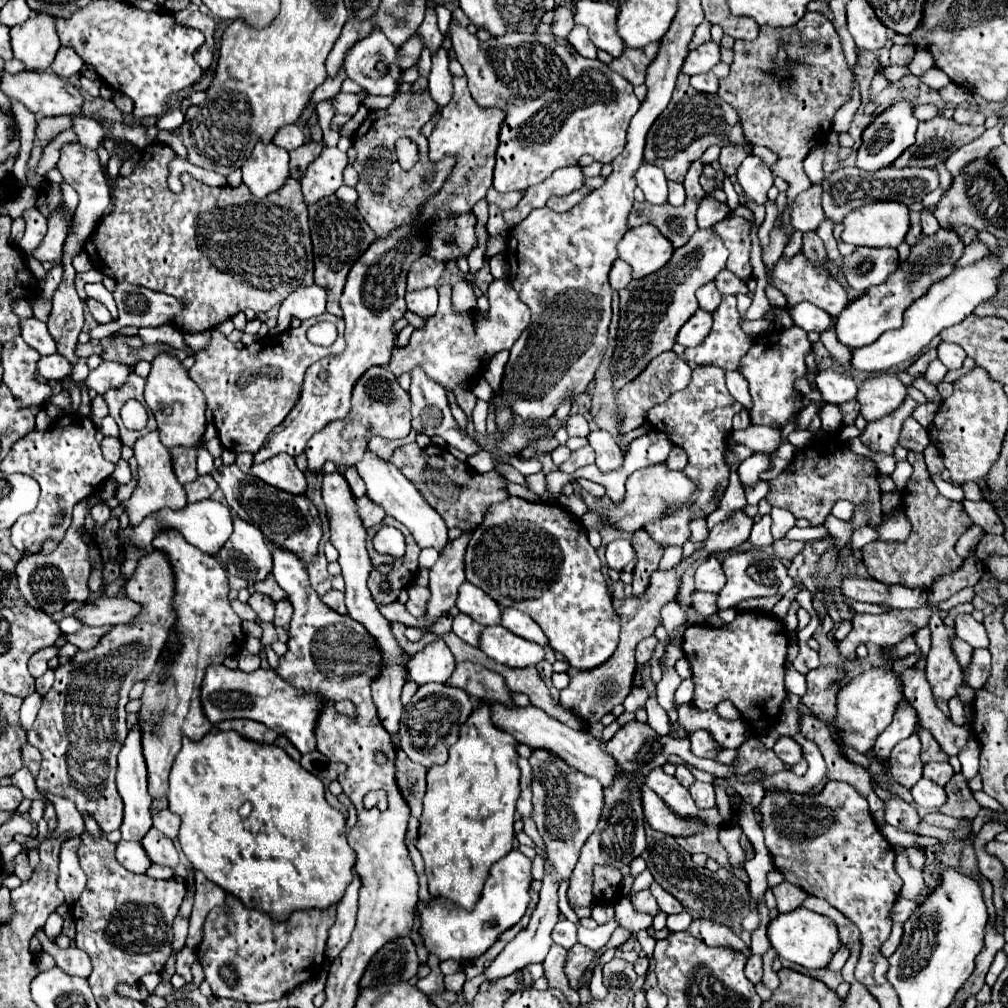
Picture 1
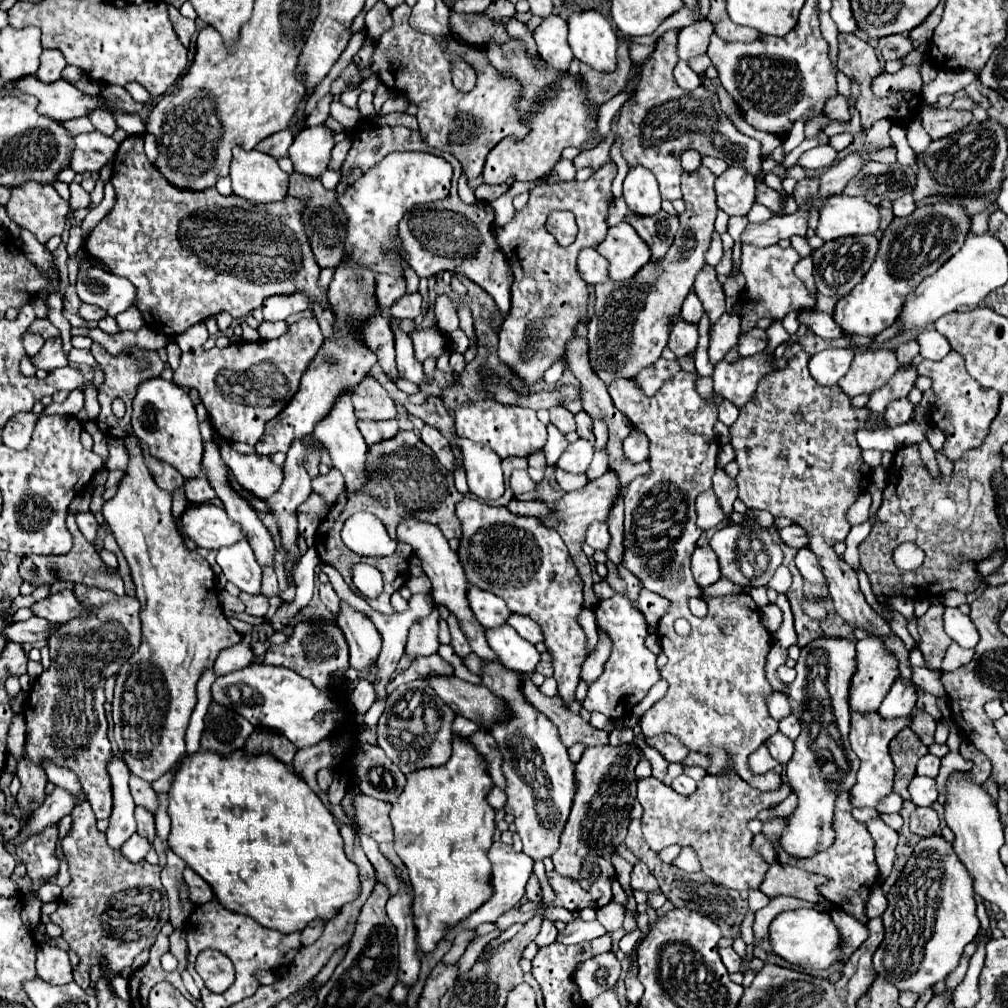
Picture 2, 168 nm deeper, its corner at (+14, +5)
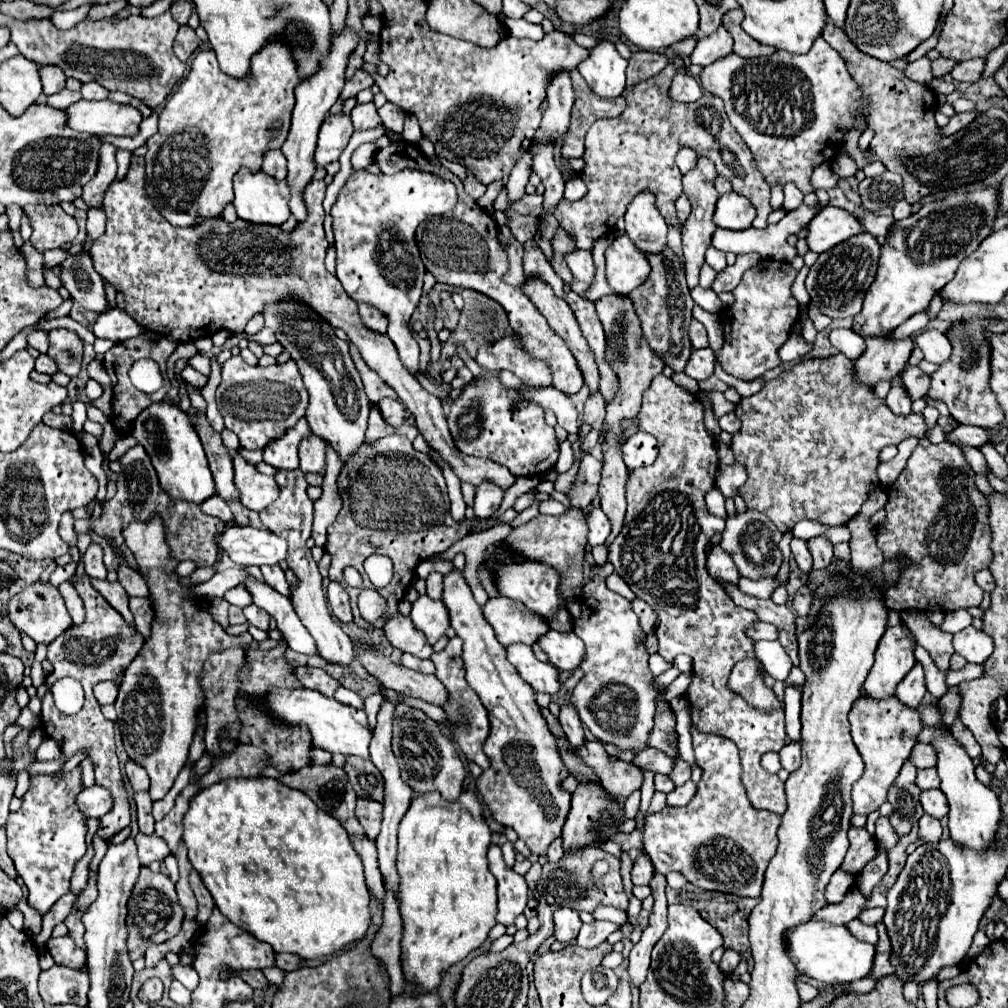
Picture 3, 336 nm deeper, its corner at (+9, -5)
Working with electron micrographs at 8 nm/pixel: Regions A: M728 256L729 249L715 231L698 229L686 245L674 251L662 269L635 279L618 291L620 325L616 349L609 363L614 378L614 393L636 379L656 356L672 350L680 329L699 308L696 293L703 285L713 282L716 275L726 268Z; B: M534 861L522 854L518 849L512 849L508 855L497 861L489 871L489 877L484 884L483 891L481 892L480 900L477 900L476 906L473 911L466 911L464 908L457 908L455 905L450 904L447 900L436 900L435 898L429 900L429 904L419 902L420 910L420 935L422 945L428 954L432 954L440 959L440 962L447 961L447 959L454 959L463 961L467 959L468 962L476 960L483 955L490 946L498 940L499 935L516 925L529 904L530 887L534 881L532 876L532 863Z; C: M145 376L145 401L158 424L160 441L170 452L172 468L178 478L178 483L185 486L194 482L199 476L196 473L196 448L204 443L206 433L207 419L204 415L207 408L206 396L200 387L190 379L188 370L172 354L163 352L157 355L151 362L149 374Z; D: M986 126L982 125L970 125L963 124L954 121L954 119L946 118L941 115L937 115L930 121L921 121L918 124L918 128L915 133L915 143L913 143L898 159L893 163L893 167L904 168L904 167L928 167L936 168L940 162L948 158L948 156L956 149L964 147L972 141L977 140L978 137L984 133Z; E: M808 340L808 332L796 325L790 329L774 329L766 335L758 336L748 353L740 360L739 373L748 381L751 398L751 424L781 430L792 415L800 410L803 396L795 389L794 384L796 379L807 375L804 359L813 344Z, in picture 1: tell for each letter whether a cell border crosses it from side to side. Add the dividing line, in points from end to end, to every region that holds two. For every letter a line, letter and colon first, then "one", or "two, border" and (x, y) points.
A: one
B: one
C: two, border (195, 448), (173, 446), (168, 449)
D: one
E: one

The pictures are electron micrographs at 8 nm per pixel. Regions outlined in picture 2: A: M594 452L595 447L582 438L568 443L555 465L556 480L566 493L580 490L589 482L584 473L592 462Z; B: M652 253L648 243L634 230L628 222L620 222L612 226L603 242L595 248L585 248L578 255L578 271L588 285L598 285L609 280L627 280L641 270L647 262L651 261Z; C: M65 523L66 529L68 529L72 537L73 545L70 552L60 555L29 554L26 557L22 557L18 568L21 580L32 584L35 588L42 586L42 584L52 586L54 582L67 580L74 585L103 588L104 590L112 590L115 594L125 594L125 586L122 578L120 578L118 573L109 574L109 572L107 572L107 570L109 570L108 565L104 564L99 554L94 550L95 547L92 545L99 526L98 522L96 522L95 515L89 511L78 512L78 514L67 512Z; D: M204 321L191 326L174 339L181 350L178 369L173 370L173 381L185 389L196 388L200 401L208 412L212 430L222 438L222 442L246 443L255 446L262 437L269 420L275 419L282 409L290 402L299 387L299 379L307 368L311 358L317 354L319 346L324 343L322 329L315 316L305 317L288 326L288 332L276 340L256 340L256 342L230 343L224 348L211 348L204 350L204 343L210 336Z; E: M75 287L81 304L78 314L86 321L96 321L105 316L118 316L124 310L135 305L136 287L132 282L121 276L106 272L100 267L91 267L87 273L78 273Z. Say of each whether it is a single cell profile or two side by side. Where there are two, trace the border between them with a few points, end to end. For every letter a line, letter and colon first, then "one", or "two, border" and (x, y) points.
A: two, border (557, 469), (561, 468), (564, 471), (583, 473)
B: two, border (594, 248), (609, 263), (608, 274), (611, 278)
C: two, border (76, 514), (75, 521), (79, 531), (91, 543)
D: one
E: two, border (81, 302), (85, 301), (98, 305), (107, 315)

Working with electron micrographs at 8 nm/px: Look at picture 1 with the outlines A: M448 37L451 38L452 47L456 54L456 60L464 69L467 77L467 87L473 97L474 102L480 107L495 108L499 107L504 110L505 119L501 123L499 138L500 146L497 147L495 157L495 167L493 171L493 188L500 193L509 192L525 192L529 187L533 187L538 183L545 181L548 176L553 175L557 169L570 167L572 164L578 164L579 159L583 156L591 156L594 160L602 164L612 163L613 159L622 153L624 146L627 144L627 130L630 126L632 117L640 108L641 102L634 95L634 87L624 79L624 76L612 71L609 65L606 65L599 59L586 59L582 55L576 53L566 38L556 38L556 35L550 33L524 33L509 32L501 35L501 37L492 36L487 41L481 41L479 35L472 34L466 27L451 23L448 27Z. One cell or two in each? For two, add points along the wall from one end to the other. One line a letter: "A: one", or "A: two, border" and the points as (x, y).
A: one

